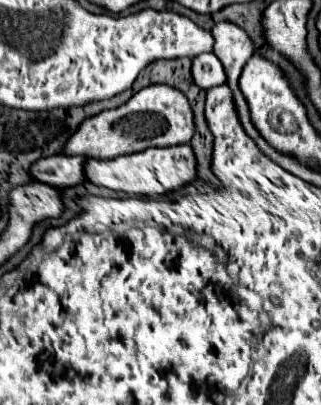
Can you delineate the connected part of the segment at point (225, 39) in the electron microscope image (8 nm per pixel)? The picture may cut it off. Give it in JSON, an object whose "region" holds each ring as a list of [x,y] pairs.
{"region":[[[219,22],[211,30],[215,44],[213,54],[221,60],[225,74],[227,74],[227,86],[233,92],[233,100],[239,108],[245,108],[245,98],[239,90],[239,76],[245,66],[245,62],[253,56],[253,42],[247,38],[247,34],[231,24],[231,22]]]}

